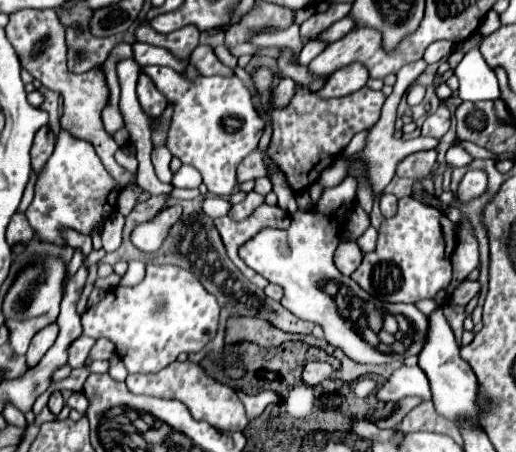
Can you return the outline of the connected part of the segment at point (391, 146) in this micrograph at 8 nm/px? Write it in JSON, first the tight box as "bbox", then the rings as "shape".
{"bbox":[354,59,438,193],"shape":[[[424,59],[416,61],[416,63],[410,63],[406,67],[402,67],[398,71],[398,81],[394,85],[394,91],[392,95],[386,97],[384,101],[380,121],[370,129],[368,133],[368,141],[366,141],[366,149],[354,157],[362,157],[366,163],[368,163],[368,173],[370,173],[370,181],[372,181],[372,187],[374,187],[374,193],[382,193],[382,189],[392,181],[392,177],[396,175],[396,167],[400,163],[400,159],[412,155],[412,153],[418,153],[418,151],[426,151],[426,149],[434,149],[438,139],[432,139],[432,137],[418,137],[418,139],[408,139],[408,141],[402,141],[402,139],[394,139],[393,134],[395,131],[395,121],[397,116],[398,105],[406,91],[406,87],[410,87],[410,81],[416,81],[420,77],[420,73],[428,67],[428,63]]]}

